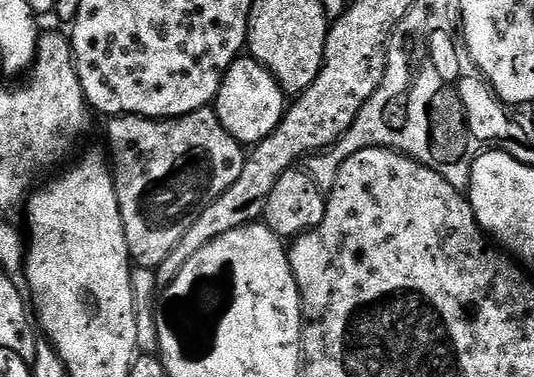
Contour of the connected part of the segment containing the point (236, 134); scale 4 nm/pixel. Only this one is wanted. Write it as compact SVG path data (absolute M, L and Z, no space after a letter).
M238 56L223 76L215 99L215 109L225 131L242 147L252 148L271 136L271 132L275 132L281 123L281 117L287 109L287 95L271 72L267 72L267 68L260 66L253 58Z

